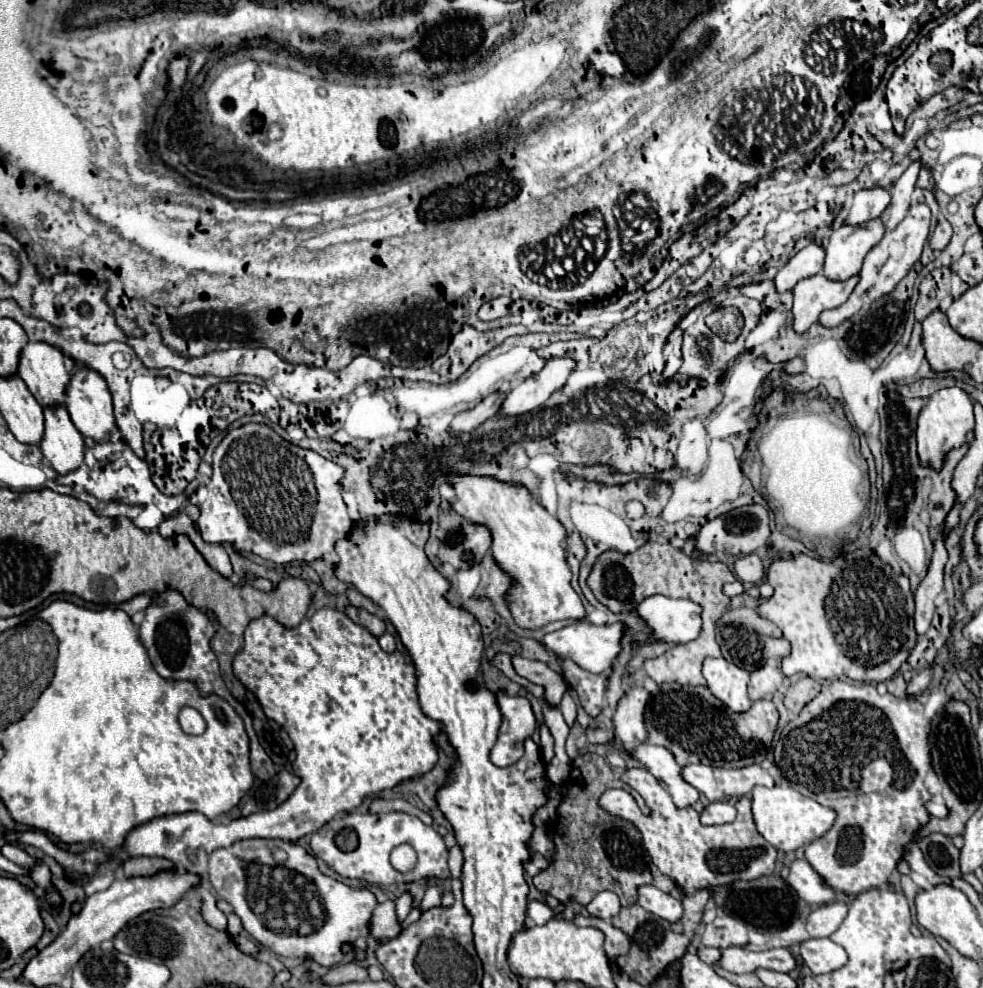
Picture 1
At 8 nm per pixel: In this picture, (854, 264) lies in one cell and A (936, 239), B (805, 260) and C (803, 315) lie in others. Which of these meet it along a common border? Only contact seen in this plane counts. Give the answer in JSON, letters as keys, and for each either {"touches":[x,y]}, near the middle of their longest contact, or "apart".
{"A":"apart","B":{"touches":[824,259]},"C":{"touches":[838,280]}}

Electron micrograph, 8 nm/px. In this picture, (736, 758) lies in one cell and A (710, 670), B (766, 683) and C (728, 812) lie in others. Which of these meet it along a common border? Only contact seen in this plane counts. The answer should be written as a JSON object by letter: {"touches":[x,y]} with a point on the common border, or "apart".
{"A":{"touches":[724,703]},"B":{"touches":[761,698]},"C":"apart"}

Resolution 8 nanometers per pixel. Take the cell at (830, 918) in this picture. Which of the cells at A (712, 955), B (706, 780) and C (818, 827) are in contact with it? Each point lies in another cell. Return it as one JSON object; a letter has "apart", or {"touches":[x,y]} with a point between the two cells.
{"A":"apart","B":"apart","C":"apart"}

